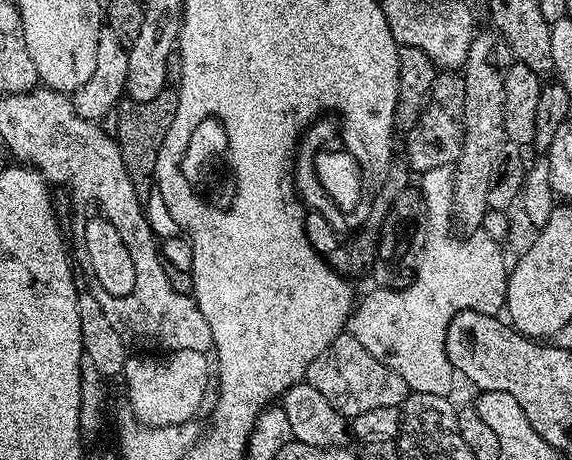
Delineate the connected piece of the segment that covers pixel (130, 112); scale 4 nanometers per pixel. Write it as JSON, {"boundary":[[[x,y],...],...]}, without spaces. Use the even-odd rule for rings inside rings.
{"boundary":[[[165,89],[161,93],[157,93],[157,97],[153,97],[153,101],[133,102],[132,99],[124,98],[118,104],[117,116],[119,120],[115,123],[114,138],[119,144],[119,152],[121,153],[121,161],[125,165],[125,173],[129,173],[129,181],[135,186],[136,196],[152,194],[153,188],[156,186],[155,166],[157,165],[157,153],[161,149],[161,145],[165,141],[165,133],[169,133],[169,125],[173,125],[173,121],[177,117],[177,105],[179,104],[179,92],[175,89]]]}

